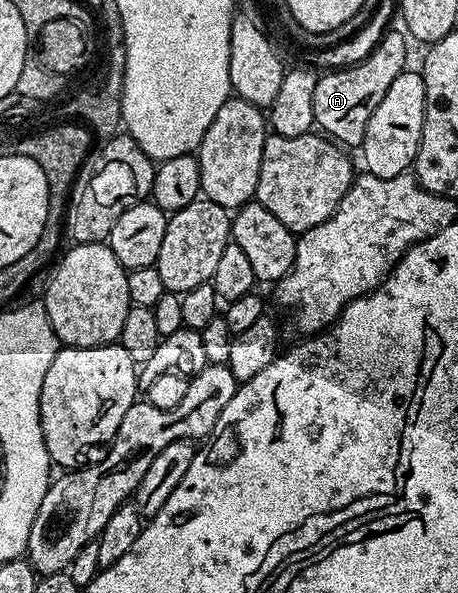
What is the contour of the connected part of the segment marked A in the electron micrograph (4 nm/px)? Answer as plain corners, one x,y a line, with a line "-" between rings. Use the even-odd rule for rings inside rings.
398,30
391,31
362,62
345,66
342,70
333,70
330,74
322,73
318,77
314,94
316,129
342,147
360,147
367,132
367,120
371,120
371,112
379,108
379,100
383,100
387,88
391,88
395,76
399,76
407,68
405,57
409,54
410,43
406,35

